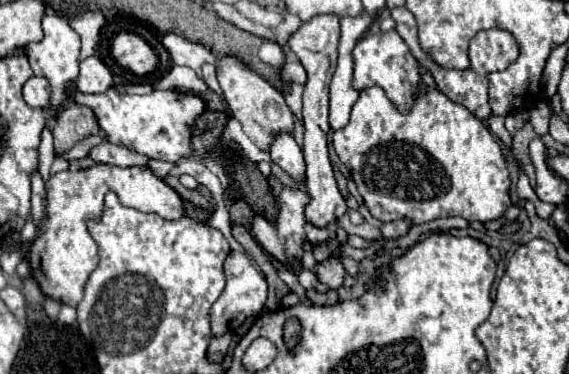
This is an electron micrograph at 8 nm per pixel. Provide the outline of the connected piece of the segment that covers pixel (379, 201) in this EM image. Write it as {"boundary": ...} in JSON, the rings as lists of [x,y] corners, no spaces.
{"boundary":[[[373,86],[363,90],[359,100],[353,104],[349,124],[341,132],[333,132],[333,148],[351,172],[369,212],[381,222],[411,218],[417,224],[423,224],[445,216],[461,216],[467,222],[489,222],[501,218],[511,206],[511,180],[501,144],[493,142],[487,126],[467,108],[451,102],[435,88],[427,88],[427,94],[417,98],[417,104],[409,114],[397,112],[381,88]]]}

